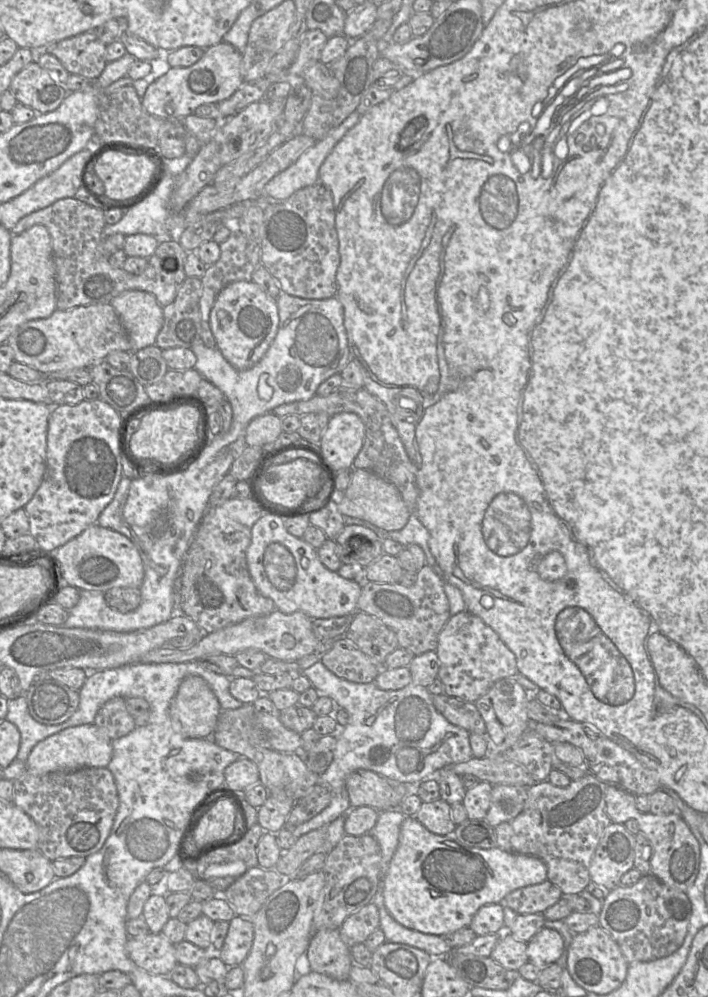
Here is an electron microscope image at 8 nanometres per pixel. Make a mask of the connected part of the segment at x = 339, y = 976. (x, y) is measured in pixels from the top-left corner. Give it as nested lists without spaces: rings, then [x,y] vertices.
[[[339,929],[315,931],[306,957],[311,971],[336,980],[349,980],[350,969],[354,962],[350,948],[342,940]]]

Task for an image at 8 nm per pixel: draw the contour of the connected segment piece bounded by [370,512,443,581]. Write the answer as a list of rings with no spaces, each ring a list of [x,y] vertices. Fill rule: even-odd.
[[[412,512],[410,514],[408,523],[401,530],[382,531],[381,529],[377,528],[375,525],[371,523],[370,529],[373,530],[382,539],[390,538],[396,542],[399,542],[404,547],[408,547],[411,544],[419,545],[425,553],[426,564],[429,565],[443,581],[443,570],[438,565],[436,559],[430,551],[430,532],[419,520],[416,512]]]

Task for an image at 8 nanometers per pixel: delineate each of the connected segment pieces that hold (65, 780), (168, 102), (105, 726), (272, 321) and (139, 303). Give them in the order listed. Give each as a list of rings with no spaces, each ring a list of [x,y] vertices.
[[[105,767],[43,775],[24,772],[14,780],[14,804],[34,820],[39,830],[37,849],[54,861],[97,853],[111,833],[119,799],[114,776]]]
[[[220,42],[206,48],[203,56],[189,67],[159,66],[141,98],[143,108],[166,120],[181,120],[201,105],[228,99],[242,85],[242,54],[231,44]]]
[[[123,697],[108,700],[95,716],[95,726],[112,741],[136,728],[134,717],[128,712],[125,700]]]
[[[237,281],[227,285],[216,298],[210,313],[210,327],[217,349],[237,370],[247,370],[266,354],[278,328],[276,298],[269,296],[253,281]]]
[[[129,290],[111,300],[131,342],[131,350],[155,345],[164,317],[163,307],[157,302],[154,295]]]

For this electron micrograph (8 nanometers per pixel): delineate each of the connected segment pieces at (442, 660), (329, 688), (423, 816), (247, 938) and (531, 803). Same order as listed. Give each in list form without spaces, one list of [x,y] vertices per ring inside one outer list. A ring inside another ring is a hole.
[[[467,610],[451,615],[440,632],[436,653],[443,693],[463,701],[475,702],[496,681],[518,673],[514,653],[490,626]]]
[[[320,660],[313,664],[311,667],[301,671],[312,683],[312,686],[320,693],[325,696],[328,696],[333,700],[335,703],[336,708],[343,708],[345,709],[349,714],[349,721],[344,726],[338,726],[337,722],[337,728],[335,732],[333,732],[330,735],[334,735],[337,738],[336,748],[334,752],[334,757],[331,762],[331,764],[328,766],[325,772],[320,774],[317,784],[324,786],[328,788],[332,794],[332,798],[328,806],[326,806],[320,813],[318,813],[316,816],[311,818],[310,820],[296,826],[294,829],[292,829],[293,836],[298,839],[303,834],[306,834],[307,832],[311,830],[318,829],[320,827],[326,827],[330,822],[337,819],[339,816],[346,814],[352,807],[349,799],[349,794],[346,788],[346,777],[353,771],[357,769],[366,769],[366,770],[372,770],[381,776],[385,777],[387,780],[394,780],[398,782],[404,782],[409,784],[417,785],[422,780],[425,780],[427,778],[430,778],[435,775],[435,773],[444,768],[445,766],[450,766],[452,764],[466,762],[469,759],[473,757],[472,749],[469,742],[469,735],[470,733],[465,730],[462,727],[456,726],[452,723],[450,723],[435,707],[433,704],[432,697],[433,695],[429,692],[427,687],[423,687],[421,685],[415,685],[415,684],[409,684],[402,689],[399,690],[382,690],[380,689],[375,683],[354,683],[348,680],[345,680],[343,678],[340,678],[336,676],[333,672],[331,672]]]
[[[441,798],[422,802],[414,817],[429,831],[439,835],[450,834],[456,827],[452,820],[451,805]]]
[[[235,916],[229,921],[220,958],[227,967],[241,966],[249,954],[254,940],[254,927],[250,918]]]
[[[591,773],[571,780],[566,787],[555,786],[548,780],[533,784],[527,789],[522,811],[513,819],[494,827],[497,847],[507,852],[540,858],[547,866],[547,879],[559,887],[563,895],[579,894],[591,882],[589,869],[593,854],[605,828],[611,823],[606,813],[607,786],[607,783],[598,780]]]

